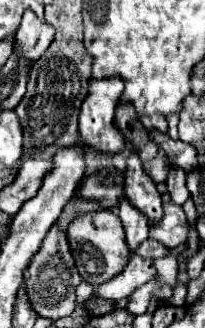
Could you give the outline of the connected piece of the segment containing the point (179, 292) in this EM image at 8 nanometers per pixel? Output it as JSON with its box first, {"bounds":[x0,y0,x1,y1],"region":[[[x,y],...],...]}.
{"bounds":[166,282,187,307],"region":[[[176,282],[176,285],[173,289],[173,294],[170,298],[166,299],[167,304],[180,307],[183,306],[185,303],[185,297],[187,294],[187,288],[180,284],[180,282]]]}

